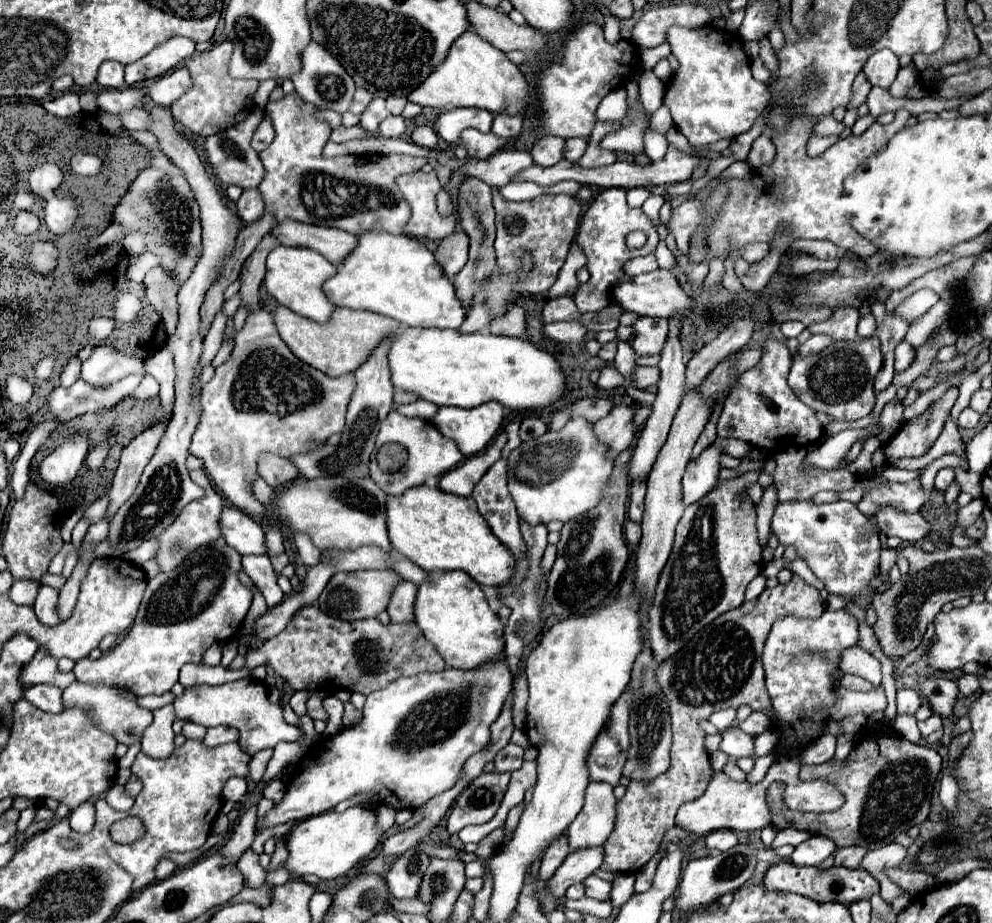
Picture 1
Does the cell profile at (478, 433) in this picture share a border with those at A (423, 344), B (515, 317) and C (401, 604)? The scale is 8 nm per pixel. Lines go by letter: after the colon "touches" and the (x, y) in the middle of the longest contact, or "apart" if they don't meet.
A: touches (476, 405)
B: apart
C: apart

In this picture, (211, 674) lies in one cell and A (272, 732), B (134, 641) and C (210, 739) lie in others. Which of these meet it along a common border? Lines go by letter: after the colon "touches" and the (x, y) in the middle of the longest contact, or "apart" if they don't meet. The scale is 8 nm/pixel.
A: touches (216, 684)
B: touches (184, 665)
C: apart

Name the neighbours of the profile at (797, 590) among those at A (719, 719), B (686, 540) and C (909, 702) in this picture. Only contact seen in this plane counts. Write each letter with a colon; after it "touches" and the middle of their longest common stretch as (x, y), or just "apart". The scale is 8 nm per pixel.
A: touches (721, 709)
B: touches (698, 632)
C: apart

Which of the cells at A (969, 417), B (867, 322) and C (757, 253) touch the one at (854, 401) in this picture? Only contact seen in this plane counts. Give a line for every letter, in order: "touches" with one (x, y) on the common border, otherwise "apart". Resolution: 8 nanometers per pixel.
A: apart
B: touches (865, 337)
C: apart

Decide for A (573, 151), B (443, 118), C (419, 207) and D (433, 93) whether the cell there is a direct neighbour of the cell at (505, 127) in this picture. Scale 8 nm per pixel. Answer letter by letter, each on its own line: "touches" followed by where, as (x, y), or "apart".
A: apart
B: touches (492, 122)
C: apart
D: touches (510, 114)

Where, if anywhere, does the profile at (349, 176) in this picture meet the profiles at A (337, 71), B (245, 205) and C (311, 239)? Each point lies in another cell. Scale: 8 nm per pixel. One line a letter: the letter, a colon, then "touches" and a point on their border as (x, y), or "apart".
A: touches (305, 100)
B: touches (262, 199)
C: touches (318, 225)

